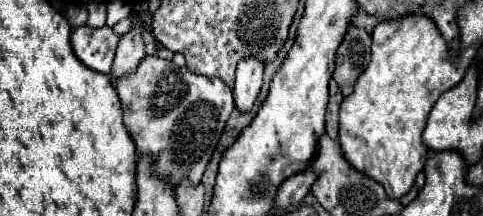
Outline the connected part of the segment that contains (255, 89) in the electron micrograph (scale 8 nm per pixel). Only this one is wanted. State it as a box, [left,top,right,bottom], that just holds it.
[233,58,265,114]

